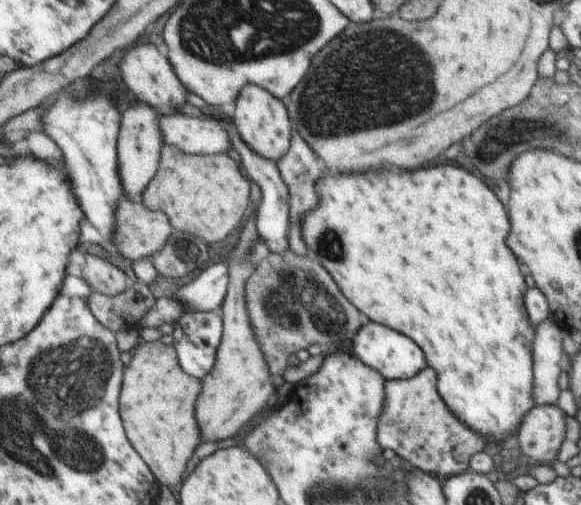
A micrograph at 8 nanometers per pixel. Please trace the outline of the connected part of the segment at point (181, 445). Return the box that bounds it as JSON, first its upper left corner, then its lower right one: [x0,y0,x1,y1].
[120,341,201,486]

